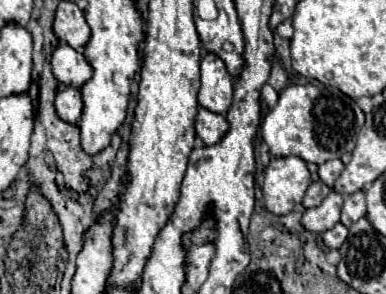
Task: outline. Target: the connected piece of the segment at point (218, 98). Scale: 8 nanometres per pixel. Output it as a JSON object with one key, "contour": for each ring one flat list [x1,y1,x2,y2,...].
{"contour":[[207,52,201,60,201,88,199,88,199,106,227,114,233,98,233,78,225,68,225,62]]}

